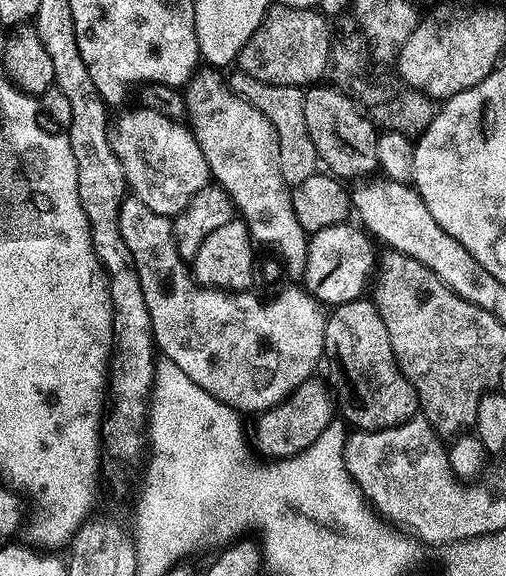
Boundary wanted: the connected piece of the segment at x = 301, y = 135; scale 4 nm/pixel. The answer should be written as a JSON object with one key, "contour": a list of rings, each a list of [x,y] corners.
{"contour":[[[234,70],[231,76],[228,76],[230,89],[241,98],[246,100],[268,122],[272,122],[272,130],[276,130],[278,135],[278,169],[288,186],[293,186],[304,182],[304,178],[315,175],[320,161],[316,154],[316,146],[312,146],[312,138],[308,138],[308,126],[304,126],[304,102],[302,101],[302,88],[293,88],[292,86],[276,86],[268,82],[260,82],[240,70]]]}

